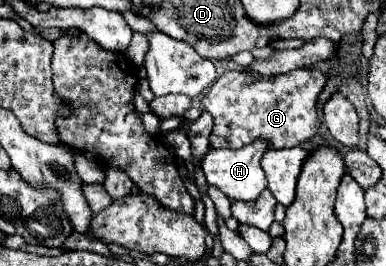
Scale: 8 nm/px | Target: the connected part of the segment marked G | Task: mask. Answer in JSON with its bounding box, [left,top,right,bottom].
[202,69,326,149]

